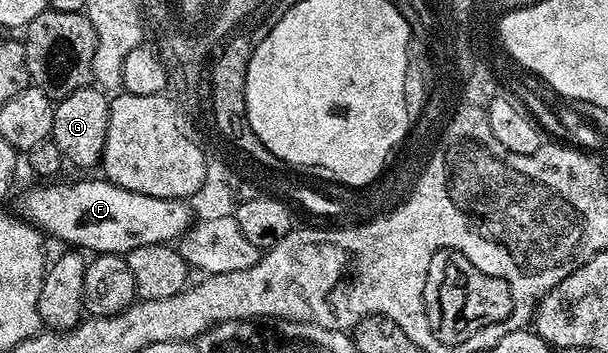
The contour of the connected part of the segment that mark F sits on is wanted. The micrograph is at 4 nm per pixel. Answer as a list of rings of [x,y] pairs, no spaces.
[[[107,179],[100,181],[72,181],[69,185],[40,183],[37,189],[28,189],[20,201],[19,216],[33,224],[49,238],[57,237],[65,241],[65,246],[87,251],[92,255],[101,253],[119,253],[127,255],[134,247],[162,245],[175,242],[183,237],[184,232],[194,224],[192,209],[183,197],[178,199],[158,199],[154,195],[142,195],[138,191],[126,191],[120,185]]]

